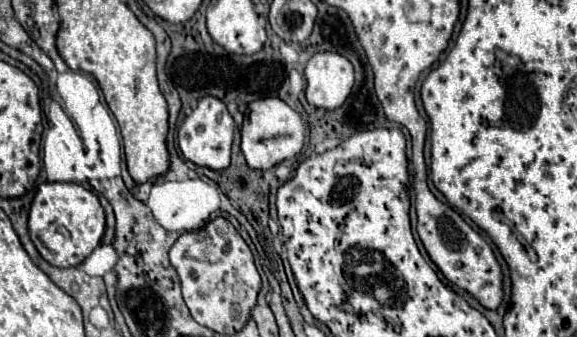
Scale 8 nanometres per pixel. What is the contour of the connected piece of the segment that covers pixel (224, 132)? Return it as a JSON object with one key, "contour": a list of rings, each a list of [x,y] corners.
{"contour":[[[203,97],[197,109],[193,109],[193,113],[183,121],[179,129],[179,147],[183,155],[195,165],[221,171],[221,169],[227,169],[231,161],[233,133],[235,133],[235,123],[227,107],[223,105],[223,101],[219,101],[217,97]]]}

